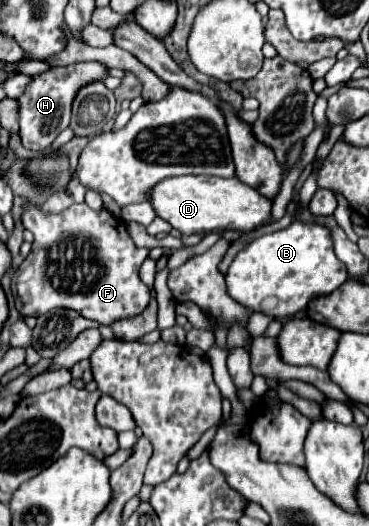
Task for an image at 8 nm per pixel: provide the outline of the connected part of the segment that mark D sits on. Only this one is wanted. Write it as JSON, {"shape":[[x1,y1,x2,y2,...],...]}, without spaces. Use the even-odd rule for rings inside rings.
{"shape":[[176,176,176,178,166,178,160,182,150,196,150,204,154,206,156,214,170,222,176,230,182,234,208,234,208,232,226,232,226,230,236,230,236,232,250,232,258,226,264,226,272,218,272,200,266,200,260,192,254,192,248,184,242,184,238,178,214,178,214,176]]}

